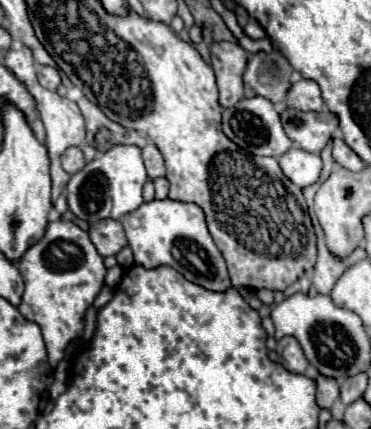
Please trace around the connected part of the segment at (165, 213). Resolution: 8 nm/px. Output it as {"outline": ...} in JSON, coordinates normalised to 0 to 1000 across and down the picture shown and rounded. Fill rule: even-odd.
{"outline":[[[453,462],[410,466],[388,471],[372,490],[329,503],[323,517],[340,536],[345,573],[361,583],[367,615],[388,625],[458,620],[501,653],[571,681],[609,681],[615,671],[625,671],[609,611],[561,545],[544,485],[534,485],[528,476],[474,471]]]}

